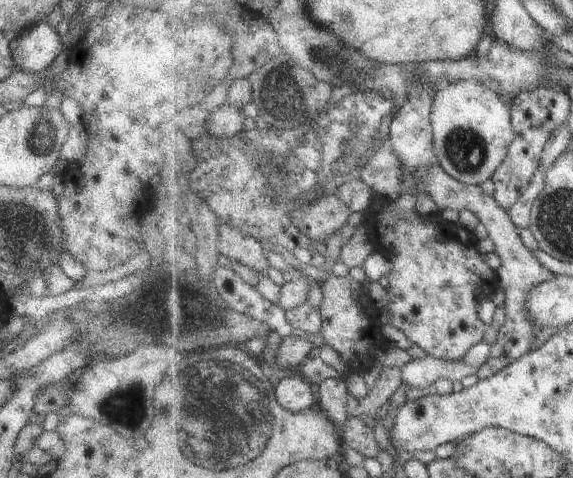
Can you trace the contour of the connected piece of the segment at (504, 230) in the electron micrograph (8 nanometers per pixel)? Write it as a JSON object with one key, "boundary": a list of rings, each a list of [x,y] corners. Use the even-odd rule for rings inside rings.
{"boundary":[[[440,163],[433,166],[431,170],[423,170],[421,176],[425,176],[425,188],[429,190],[437,205],[436,211],[443,214],[447,210],[460,212],[467,209],[475,213],[485,225],[488,237],[493,238],[493,242],[497,246],[495,254],[499,254],[503,260],[503,266],[497,270],[497,274],[501,278],[499,280],[500,288],[506,295],[506,321],[500,327],[498,341],[493,345],[493,355],[487,360],[487,364],[481,368],[478,375],[480,379],[492,378],[533,351],[531,349],[533,342],[537,340],[542,329],[539,324],[535,324],[529,318],[529,312],[527,312],[529,294],[533,292],[533,288],[537,288],[545,282],[553,281],[556,274],[543,266],[535,254],[529,250],[530,248],[525,246],[525,242],[523,243],[521,234],[519,234],[518,226],[511,220],[512,216],[509,211],[498,204],[495,196],[489,196],[481,186],[469,185],[456,180],[451,174],[447,174]]]}

